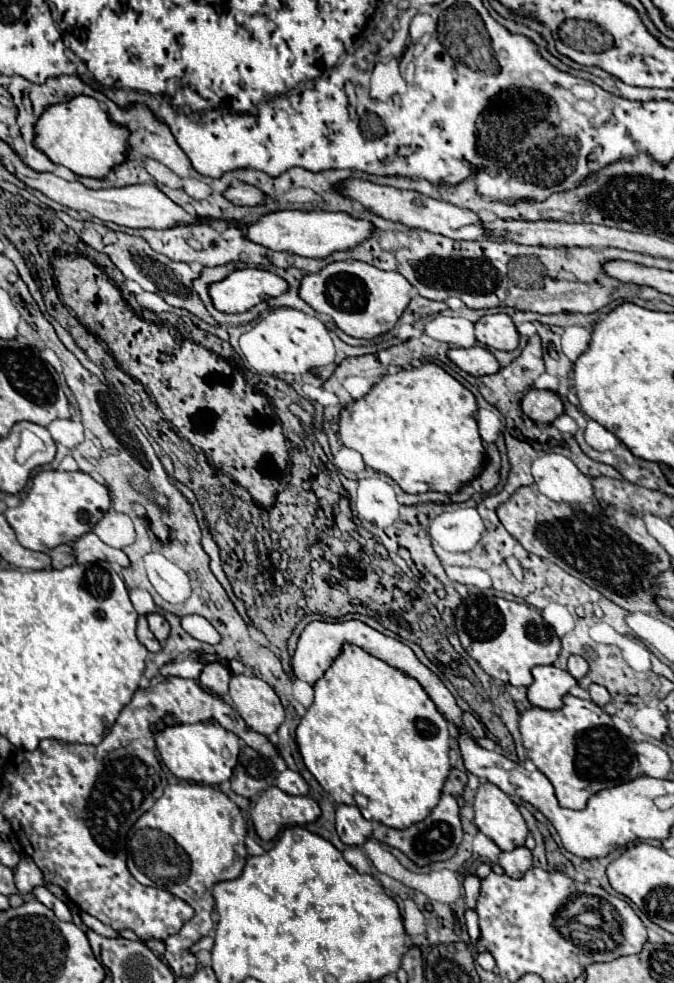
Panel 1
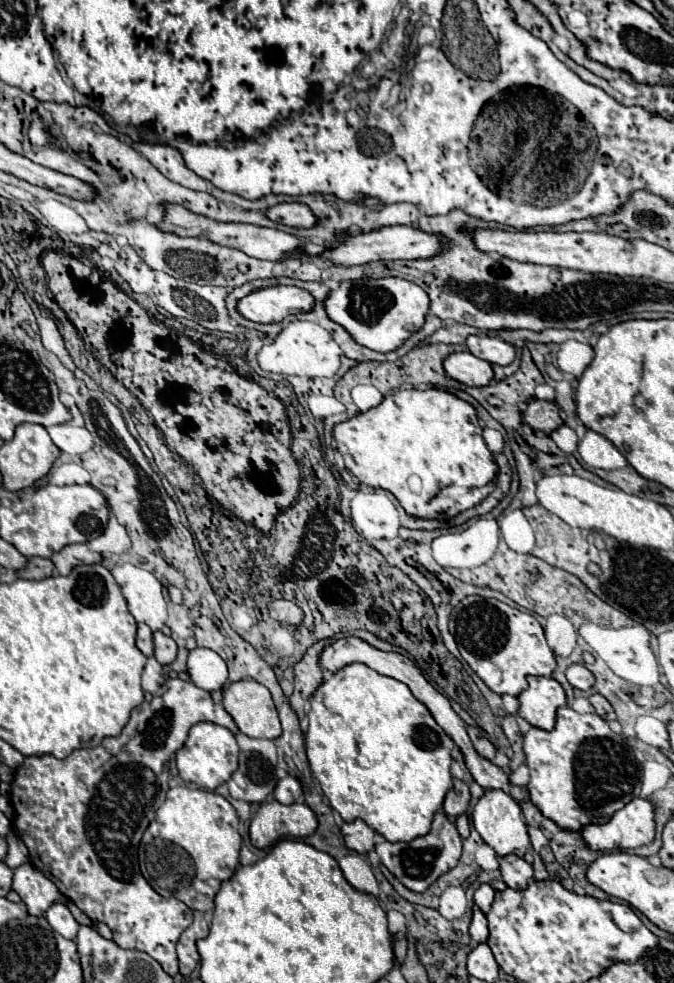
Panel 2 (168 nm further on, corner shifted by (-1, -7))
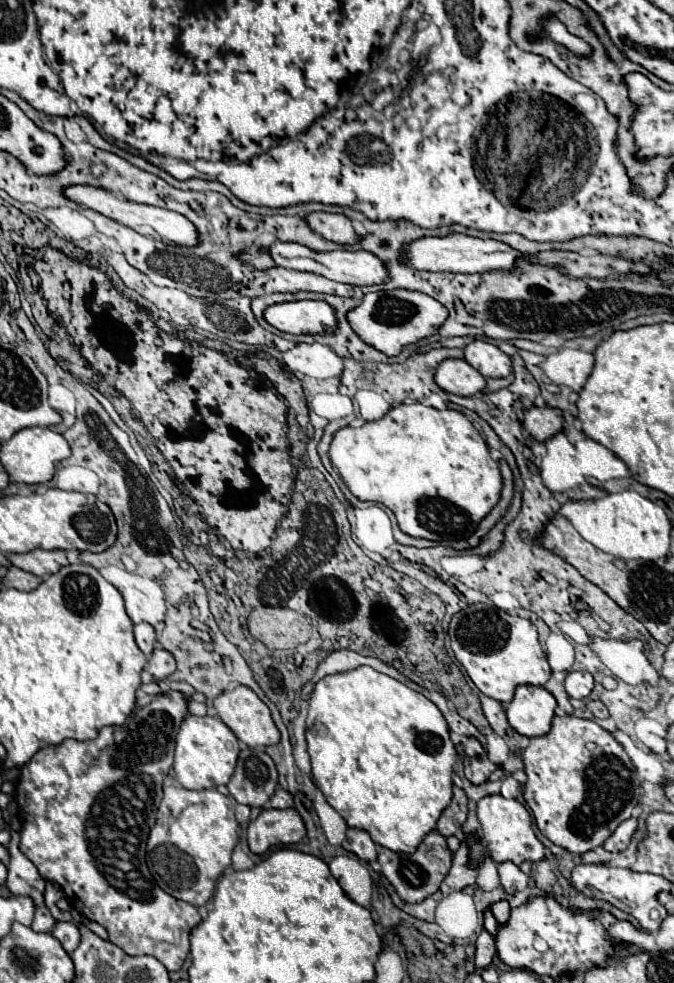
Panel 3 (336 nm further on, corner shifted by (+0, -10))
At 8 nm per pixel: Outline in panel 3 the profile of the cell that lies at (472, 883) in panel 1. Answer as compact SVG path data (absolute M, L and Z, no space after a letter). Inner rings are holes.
M485 929L479 933L475 947L477 947L477 955L475 955L477 967L487 967L487 965L491 965L493 955L495 955L495 939L493 939Z

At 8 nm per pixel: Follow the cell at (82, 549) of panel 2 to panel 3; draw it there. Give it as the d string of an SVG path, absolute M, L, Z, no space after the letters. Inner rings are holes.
M35 549L35 551L29 551L29 553L9 553L5 557L13 567L23 569L27 573L33 573L37 577L47 577L49 573L57 573L59 567L67 565L65 551Z

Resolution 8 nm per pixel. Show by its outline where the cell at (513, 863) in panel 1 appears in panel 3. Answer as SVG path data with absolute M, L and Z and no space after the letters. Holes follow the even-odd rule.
M509 861L499 863L497 871L499 871L499 877L501 877L501 885L509 895L513 895L517 891L525 891L531 883L531 879L515 863L509 863Z

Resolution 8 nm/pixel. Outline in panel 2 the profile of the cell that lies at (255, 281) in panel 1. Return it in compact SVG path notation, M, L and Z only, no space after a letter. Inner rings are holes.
M270 286L258 288L238 300L236 310L252 322L280 322L288 314L308 312L312 308L312 294L298 286Z

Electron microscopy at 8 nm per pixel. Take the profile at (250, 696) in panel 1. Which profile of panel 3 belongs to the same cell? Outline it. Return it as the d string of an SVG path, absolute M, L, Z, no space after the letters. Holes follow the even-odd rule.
M237 685L235 689L221 693L213 705L221 721L225 721L247 747L279 743L281 735L267 705L249 687Z

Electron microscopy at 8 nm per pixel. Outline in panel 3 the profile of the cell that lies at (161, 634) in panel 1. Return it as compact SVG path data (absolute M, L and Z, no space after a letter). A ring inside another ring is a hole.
M155 649L149 657L147 671L153 675L153 681L165 681L175 671L175 659L165 649Z

